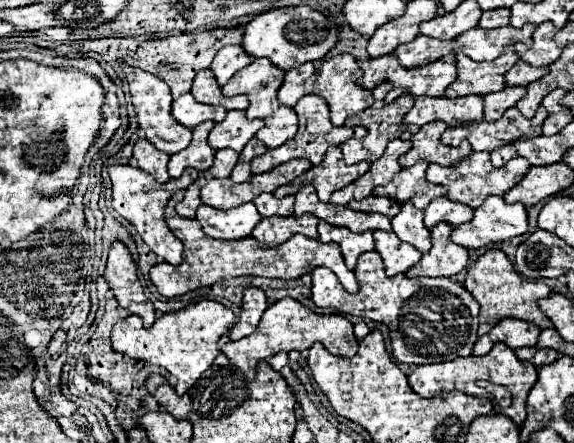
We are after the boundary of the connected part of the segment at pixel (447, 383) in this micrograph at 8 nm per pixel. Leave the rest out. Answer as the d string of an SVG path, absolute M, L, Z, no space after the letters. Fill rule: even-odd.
M496 344L486 356L466 356L466 358L454 358L452 362L442 362L442 364L430 364L430 366L416 366L408 374L410 388L420 394L422 398L432 398L444 392L472 392L472 384L476 380L486 380L494 384L502 384L510 390L512 394L512 406L508 406L504 412L508 418L512 418L516 424L522 424L526 420L526 398L530 388L536 382L536 368L530 362L520 362L514 354L512 348L506 344Z

